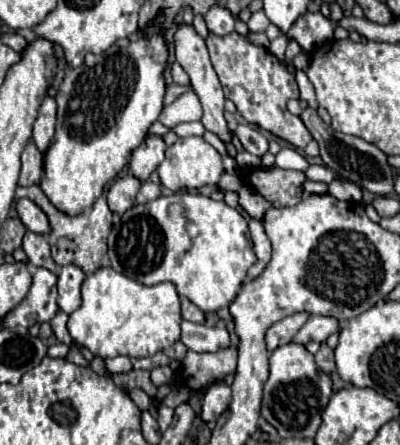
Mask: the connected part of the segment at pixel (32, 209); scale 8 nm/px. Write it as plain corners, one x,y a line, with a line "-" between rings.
20,198
16,200
16,210
18,216
22,220
22,224
36,234
50,234
50,226
48,226
48,218
46,214
40,210
40,206
36,206
30,198

